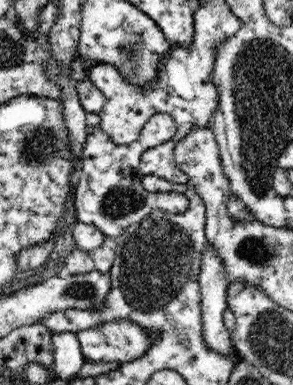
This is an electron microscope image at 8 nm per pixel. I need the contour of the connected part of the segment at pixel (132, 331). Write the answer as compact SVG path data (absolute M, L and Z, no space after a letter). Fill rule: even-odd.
M110 320L75 333L85 362L130 362L150 350L155 334L131 320Z

